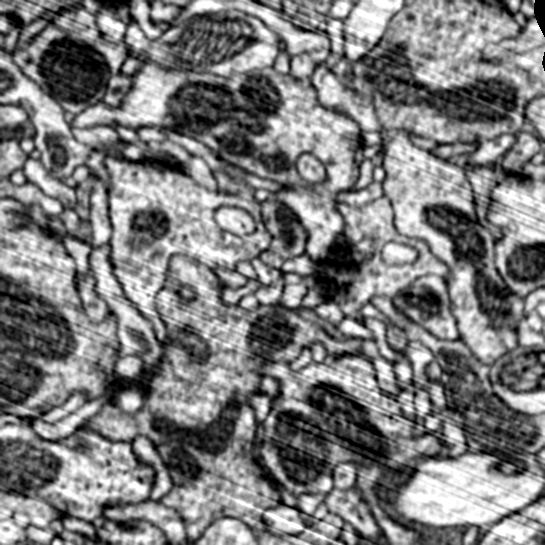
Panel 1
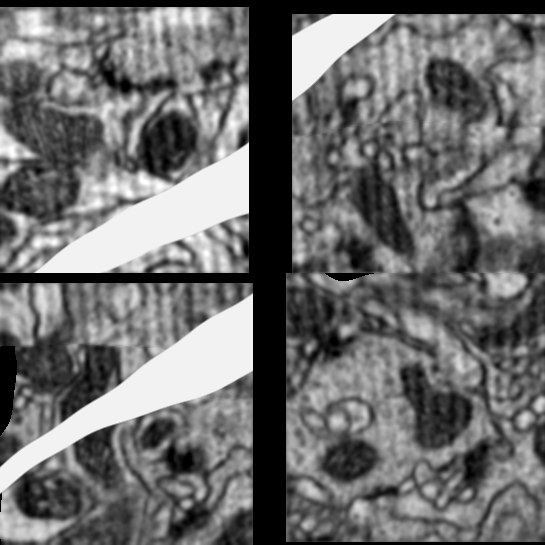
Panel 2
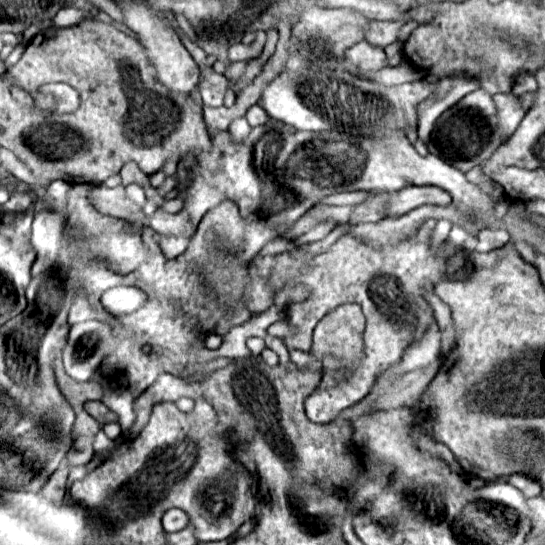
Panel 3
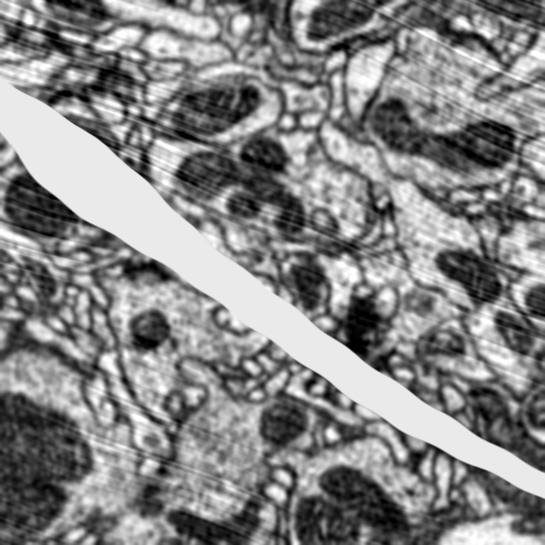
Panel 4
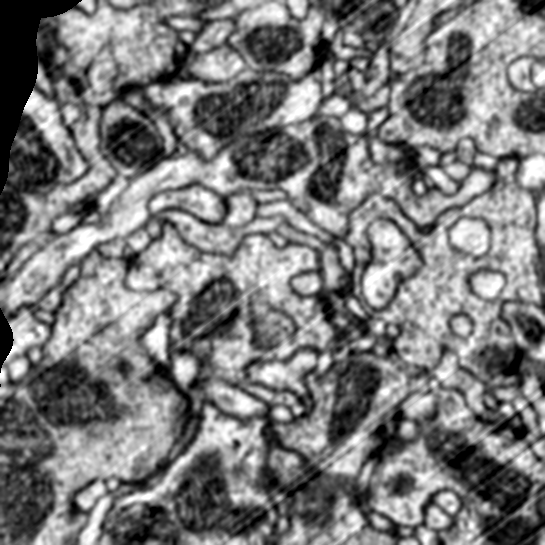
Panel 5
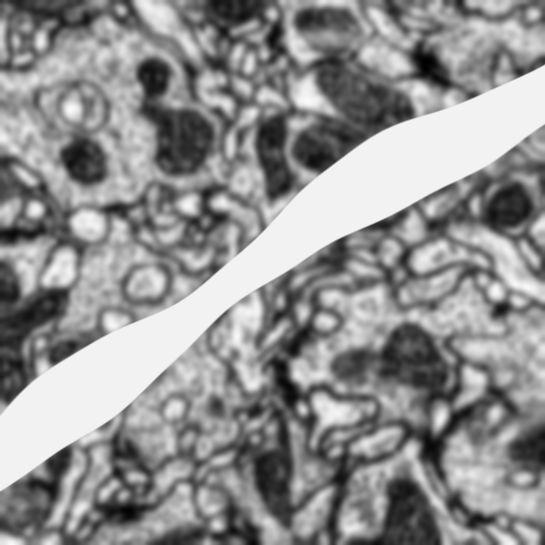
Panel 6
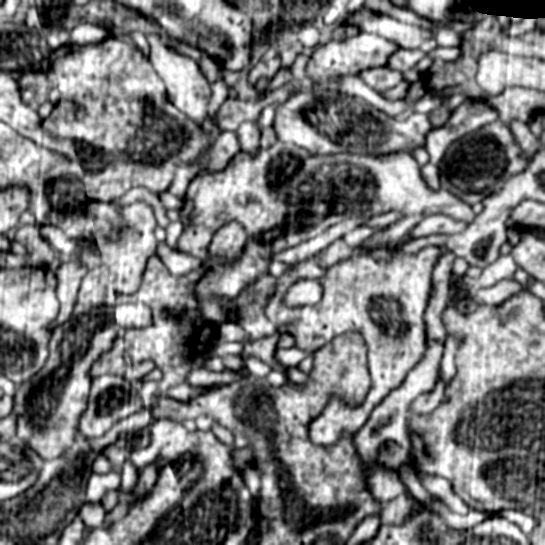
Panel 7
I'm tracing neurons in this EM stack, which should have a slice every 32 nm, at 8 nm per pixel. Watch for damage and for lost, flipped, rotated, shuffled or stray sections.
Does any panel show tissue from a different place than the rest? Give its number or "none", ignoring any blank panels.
none

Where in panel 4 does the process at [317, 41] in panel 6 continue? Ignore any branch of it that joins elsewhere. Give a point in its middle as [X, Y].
[159, 45]

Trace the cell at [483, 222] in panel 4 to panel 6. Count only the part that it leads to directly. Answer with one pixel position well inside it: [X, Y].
[60, 274]

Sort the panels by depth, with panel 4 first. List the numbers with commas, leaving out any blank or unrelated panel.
4, 1, 7, 3, 2, 5, 6

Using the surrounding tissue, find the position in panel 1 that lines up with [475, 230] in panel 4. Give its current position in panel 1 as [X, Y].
[468, 182]

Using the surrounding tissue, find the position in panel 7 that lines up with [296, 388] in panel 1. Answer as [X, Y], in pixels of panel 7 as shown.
[222, 458]

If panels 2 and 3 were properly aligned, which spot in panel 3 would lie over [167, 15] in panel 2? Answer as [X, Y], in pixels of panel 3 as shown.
[476, 13]

